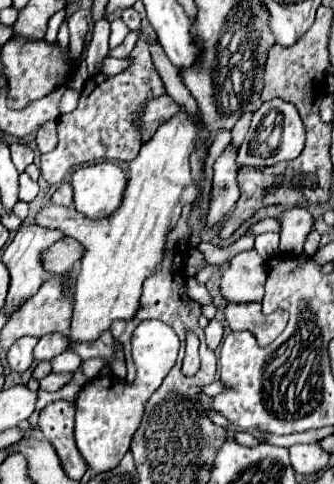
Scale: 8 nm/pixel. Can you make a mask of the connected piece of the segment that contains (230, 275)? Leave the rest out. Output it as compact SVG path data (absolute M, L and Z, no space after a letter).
M252 249L242 251L234 259L230 259L228 267L222 273L222 295L232 303L250 303L262 301L264 283L268 277L266 261Z

